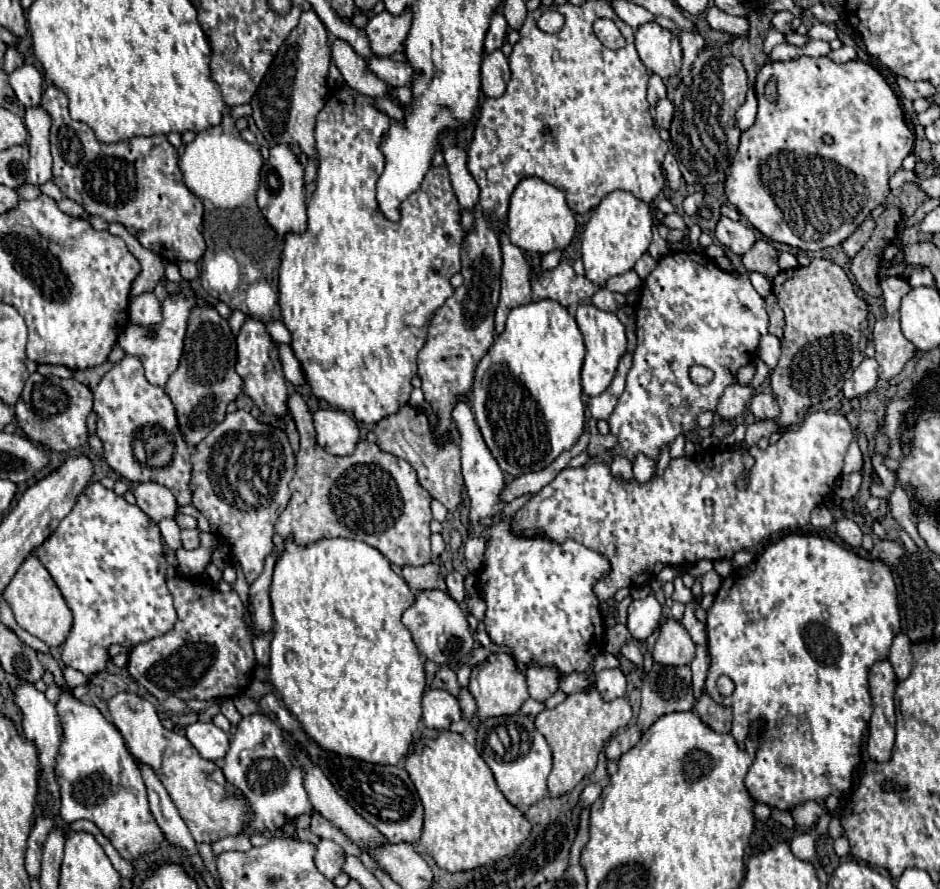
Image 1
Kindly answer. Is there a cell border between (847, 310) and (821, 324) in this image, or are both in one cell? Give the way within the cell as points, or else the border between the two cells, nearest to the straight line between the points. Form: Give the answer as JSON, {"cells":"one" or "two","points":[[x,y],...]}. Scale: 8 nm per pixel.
{"cells":"one","points":[[843,303]]}

